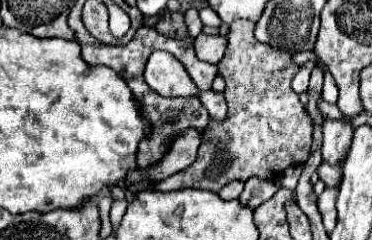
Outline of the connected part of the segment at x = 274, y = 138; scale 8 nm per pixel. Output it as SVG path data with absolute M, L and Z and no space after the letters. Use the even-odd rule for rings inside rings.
M234 21L228 33L226 55L218 63L218 73L226 81L228 119L222 123L210 121L196 161L172 177L154 183L154 189L176 191L192 187L218 193L234 179L248 181L250 177L260 177L272 181L288 167L306 163L312 145L312 121L290 87L296 71L298 65L290 61L288 51L256 41L252 21Z

